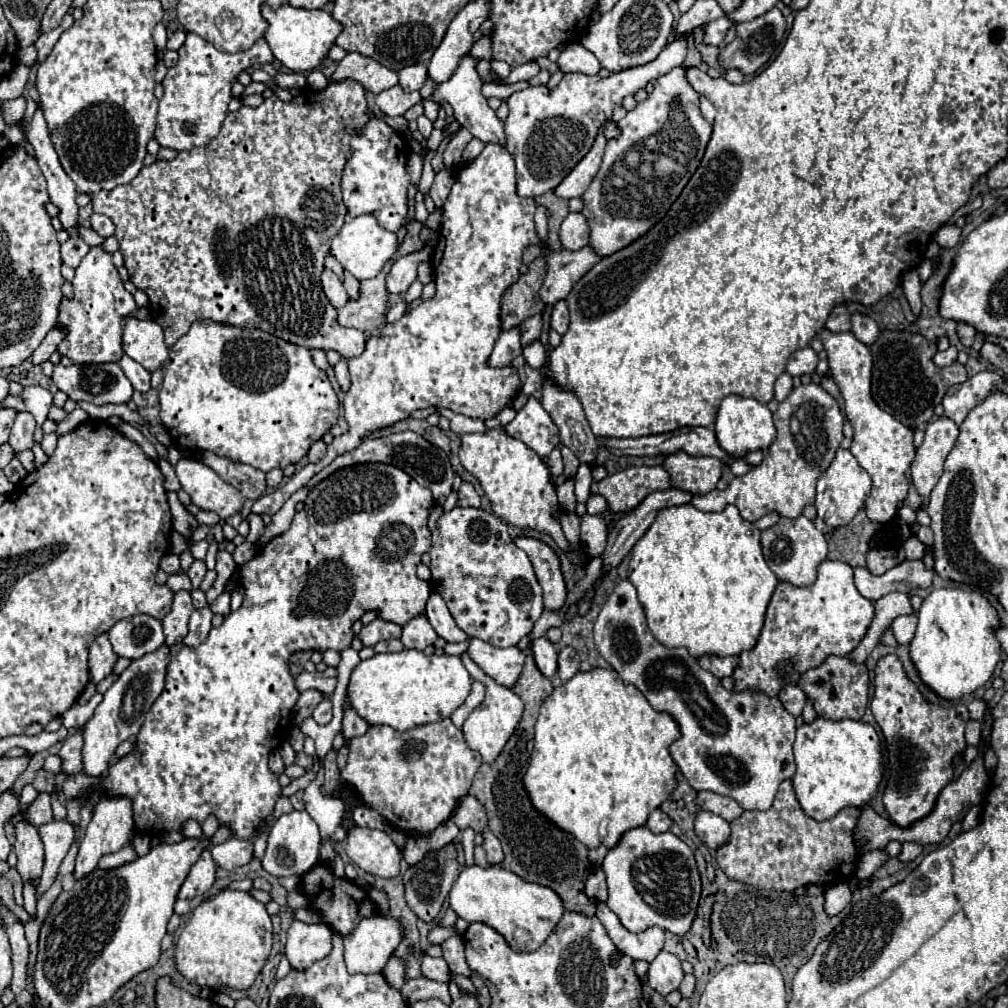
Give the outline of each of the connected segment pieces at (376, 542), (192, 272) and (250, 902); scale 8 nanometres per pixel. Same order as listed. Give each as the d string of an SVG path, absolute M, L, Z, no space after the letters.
M356 464L356 466L348 466L348 468L334 472L334 476L330 476L330 480L324 478L322 482L318 482L310 490L304 504L306 504L306 508L296 512L286 533L272 538L268 544L264 544L264 548L260 548L256 552L256 556L250 562L238 566L238 582L244 588L244 602L242 602L240 610L230 612L224 618L220 628L212 628L212 632L204 644L200 644L198 648L184 646L174 656L174 662L170 660L168 670L166 670L166 686L164 686L162 694L158 696L158 700L152 704L150 712L146 714L146 720L136 736L136 750L132 754L128 754L126 758L118 760L114 766L110 766L108 776L102 780L102 788L106 794L126 796L134 802L134 822L140 832L154 836L154 834L158 834L158 828L178 830L182 826L182 822L186 822L190 818L204 822L204 818L208 814L214 814L220 820L220 824L228 824L234 830L236 838L246 838L246 840L254 838L256 826L262 818L266 818L268 824L272 822L272 810L274 810L274 804L280 794L280 784L278 784L278 776L274 772L270 772L270 768L268 768L268 756L272 750L276 750L282 742L288 740L290 730L292 730L292 710L300 696L300 692L296 690L295 678L292 678L292 674L288 670L290 654L298 652L298 650L316 650L316 652L324 654L326 650L342 652L342 650L350 648L352 624L370 610L374 610L378 614L378 618L394 622L398 626L404 626L412 618L424 614L424 606L430 596L430 584L416 576L416 566L420 562L420 556L430 550L430 530L426 526L426 520L428 520L430 508L434 506L434 498L428 488L420 486L416 480L412 480L404 470L400 470L396 466Z
M328 80L328 86L324 90L306 88L306 92L300 92L290 102L282 102L280 98L270 96L258 108L242 106L238 112L226 114L220 134L216 138L212 138L208 144L194 148L190 152L180 152L172 162L158 160L152 166L144 166L130 184L116 186L110 192L100 190L92 196L94 212L106 214L114 222L114 226L116 226L114 236L120 242L120 252L124 256L124 266L130 274L130 280L134 282L134 286L138 290L144 290L148 294L150 318L164 328L168 346L174 346L176 340L182 338L190 330L192 322L208 318L214 322L240 326L240 328L254 326L268 334L274 334L282 340L304 346L304 348L336 350L346 360L356 358L364 352L364 348L366 348L364 332L338 326L336 310L334 310L334 306L330 306L328 298L322 292L320 274L324 270L324 258L330 248L330 238L342 228L344 218L346 218L346 206L342 202L342 192L340 192L340 178L342 178L346 158L350 154L348 134L362 128L366 124L366 118L368 118L368 106L366 106L366 98L364 98L364 88L356 80L340 80L340 82Z
M222 890L210 900L204 900L194 912L186 928L182 930L178 944L176 944L176 968L178 972L190 982L198 986L206 986L214 992L220 992L224 986L234 988L234 990L248 990L256 976L260 974L264 962L270 956L272 948L272 922L266 912L266 906L258 902L256 898L250 896L250 892L240 892L240 890Z

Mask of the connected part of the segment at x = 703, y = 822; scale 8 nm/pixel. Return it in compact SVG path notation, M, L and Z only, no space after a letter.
M698 812L694 828L698 838L712 850L718 850L730 840L730 824L712 812Z

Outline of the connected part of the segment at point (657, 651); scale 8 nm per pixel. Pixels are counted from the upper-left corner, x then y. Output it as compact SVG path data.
M630 580L618 582L602 606L594 622L594 642L602 658L620 674L626 684L634 684L648 698L654 710L664 710L678 722L682 738L670 746L670 754L694 790L712 790L724 796L732 796L742 806L742 810L768 810L772 806L778 786L784 780L790 780L796 772L792 758L796 718L784 710L778 698L766 698L764 694L728 692L722 688L714 674L698 666L698 660L686 648L666 648L660 644L646 626L644 610Z

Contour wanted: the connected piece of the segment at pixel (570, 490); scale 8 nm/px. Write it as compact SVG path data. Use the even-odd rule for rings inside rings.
M568 476L564 480L564 484L558 486L558 504L566 510L566 512L574 512L576 506L576 496L574 496L574 478Z

